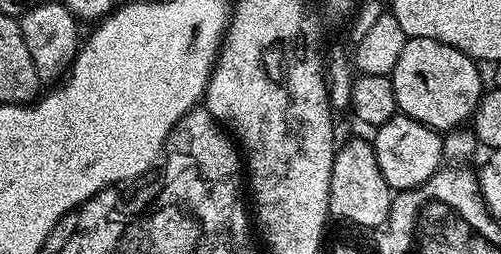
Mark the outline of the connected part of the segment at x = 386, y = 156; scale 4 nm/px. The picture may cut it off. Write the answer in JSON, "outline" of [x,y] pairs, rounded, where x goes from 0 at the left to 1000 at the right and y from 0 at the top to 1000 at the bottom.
{"outline":[[[798,449],[776,469],[762,504],[750,508],[743,524],[741,563],[756,638],[756,669],[764,669],[764,701],[778,740],[808,756],[868,689],[884,646],[882,539],[870,504],[854,504],[844,480]]]}

